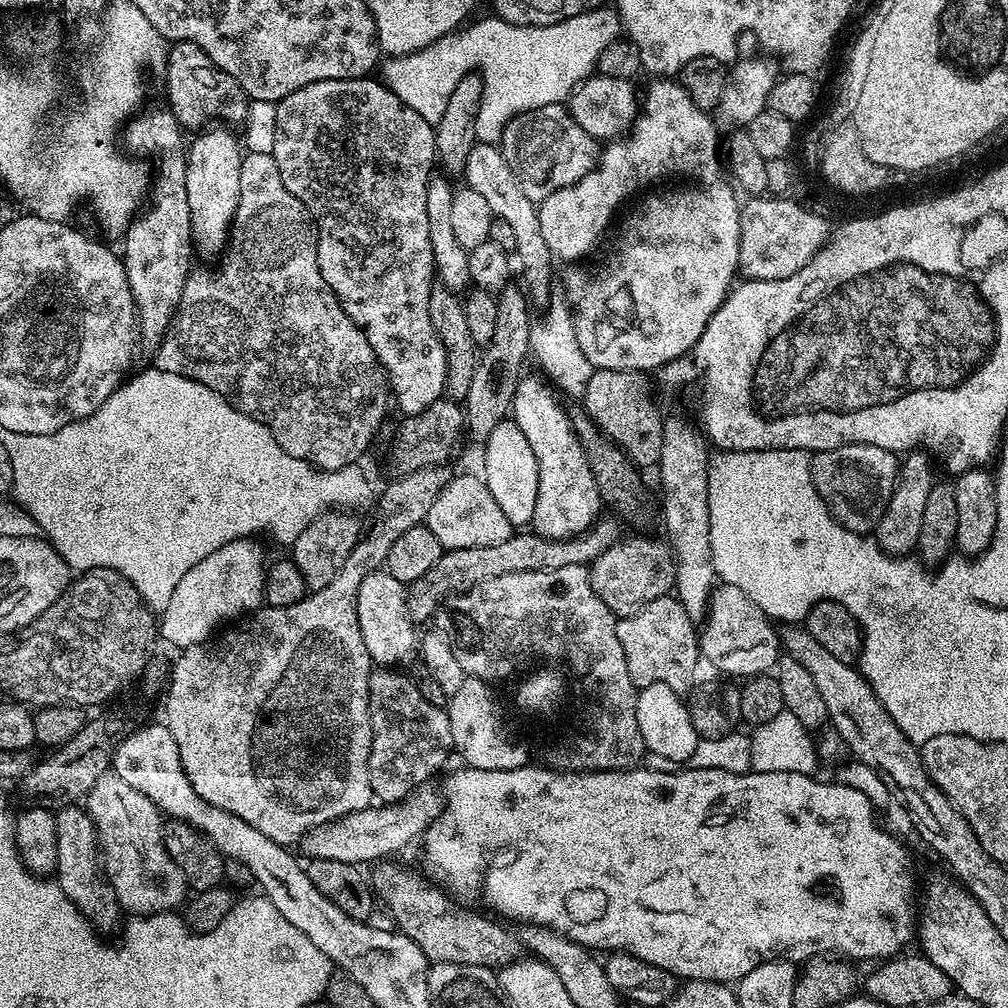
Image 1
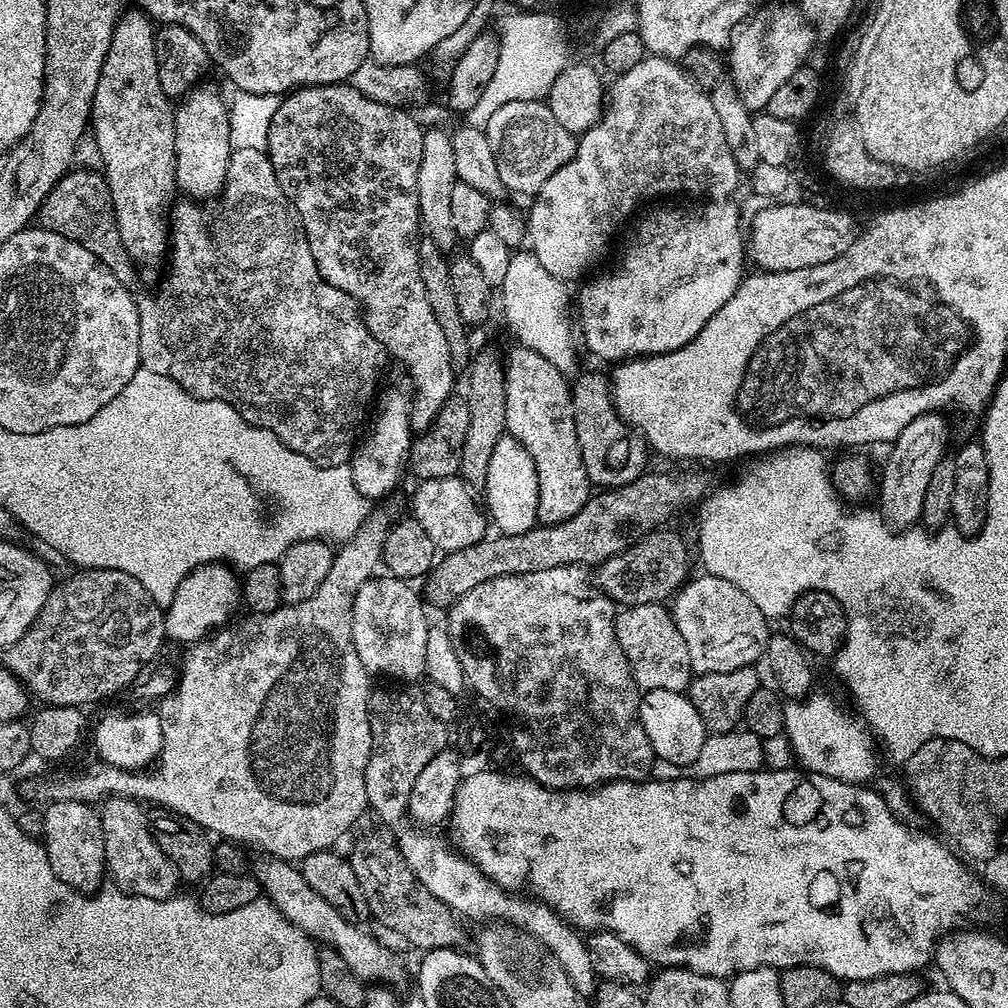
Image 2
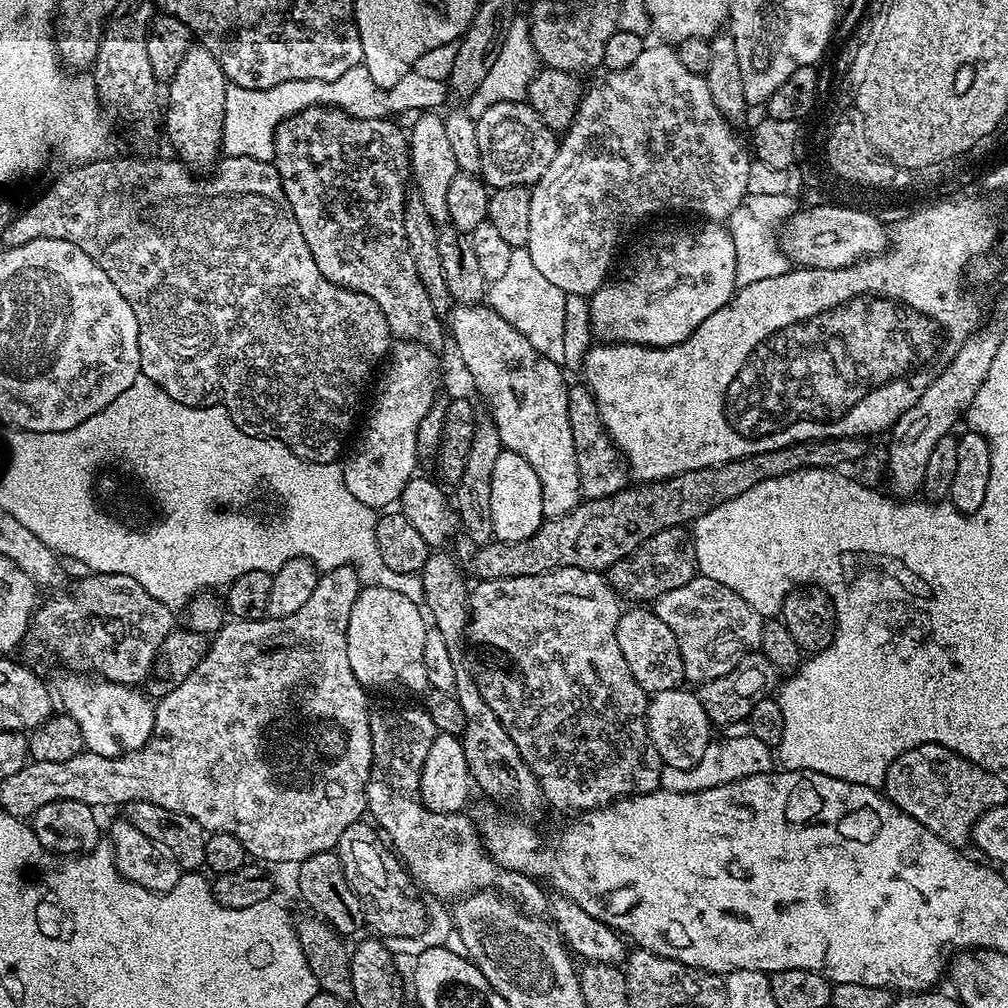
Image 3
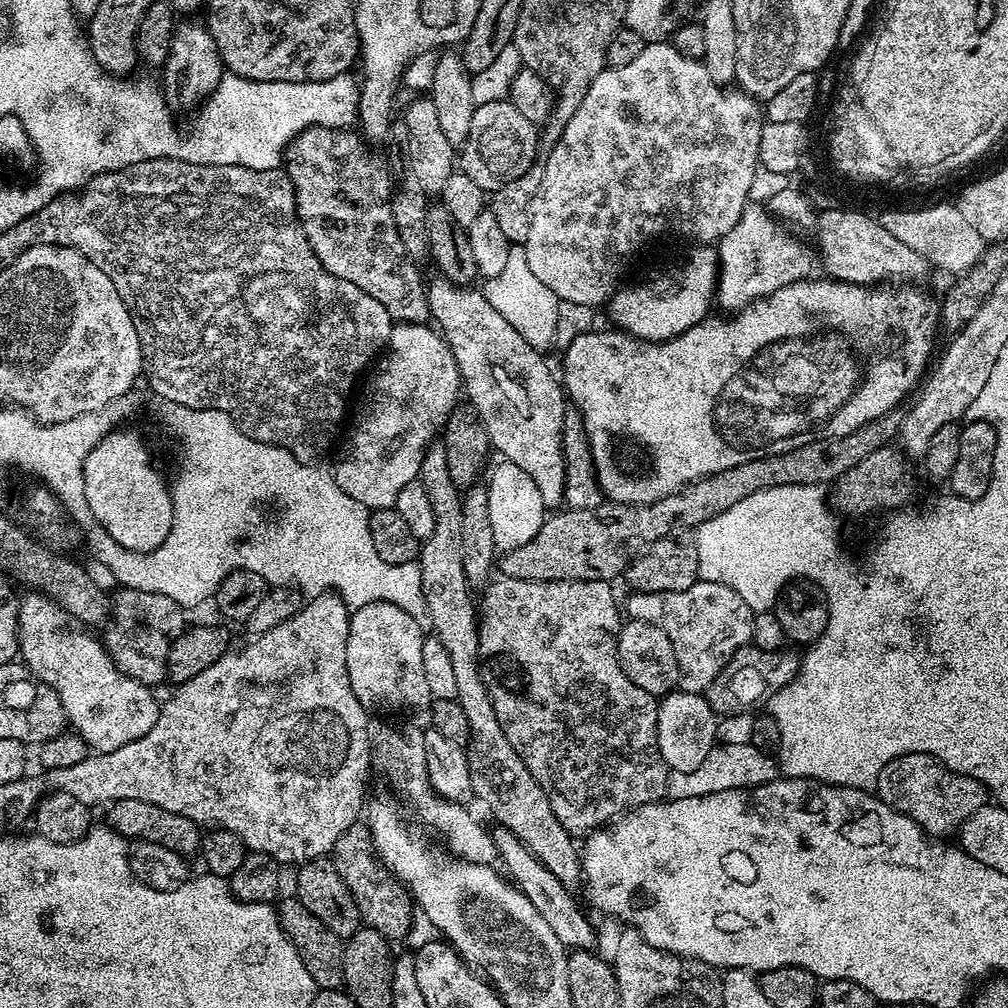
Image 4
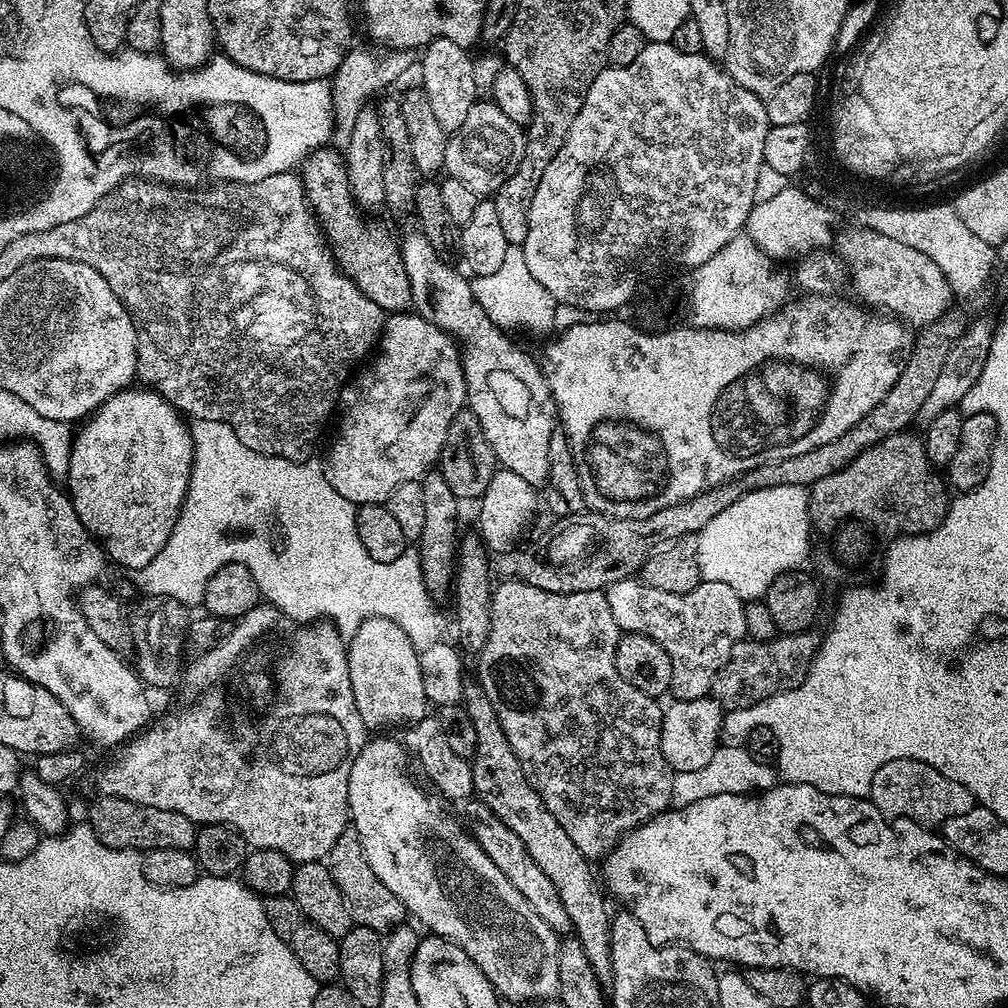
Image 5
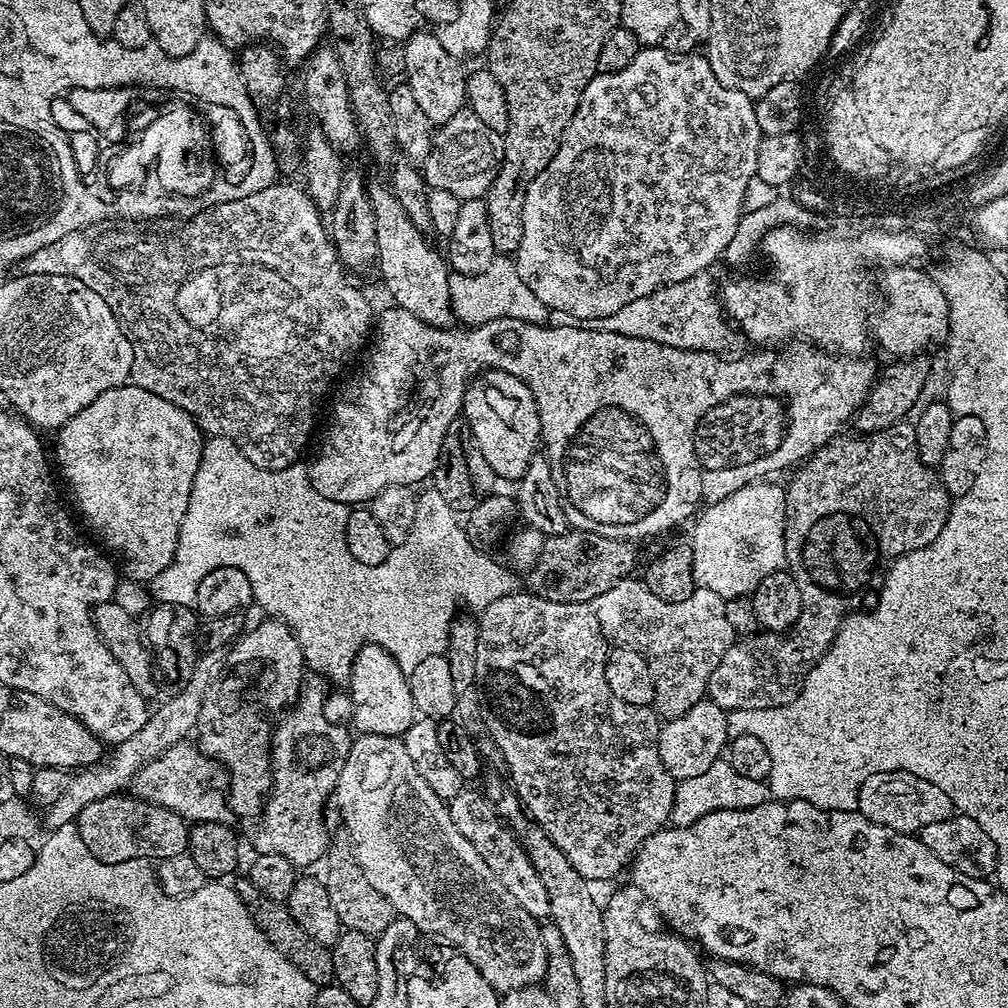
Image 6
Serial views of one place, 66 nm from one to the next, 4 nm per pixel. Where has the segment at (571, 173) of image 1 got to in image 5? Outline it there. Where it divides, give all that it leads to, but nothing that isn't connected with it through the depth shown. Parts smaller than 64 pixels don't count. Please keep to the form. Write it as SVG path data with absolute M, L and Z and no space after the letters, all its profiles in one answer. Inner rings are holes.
M477 102L466 114L466 122L457 132L451 133L446 146L446 158L443 171L451 179L466 182L470 190L474 190L481 197L491 197L518 170L524 157L525 129L521 125L510 122L506 114L495 102Z

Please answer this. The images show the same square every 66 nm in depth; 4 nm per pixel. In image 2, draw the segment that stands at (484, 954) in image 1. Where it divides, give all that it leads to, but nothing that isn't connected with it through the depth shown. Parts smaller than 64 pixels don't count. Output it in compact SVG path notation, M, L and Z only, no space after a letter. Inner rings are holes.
M372 836L369 840L360 840L356 849L350 852L352 869L366 894L368 911L371 919L377 920L384 928L397 932L408 944L419 950L434 948L456 948L460 940L460 924L455 912L446 907L406 866L399 847L395 843L387 844L384 840Z

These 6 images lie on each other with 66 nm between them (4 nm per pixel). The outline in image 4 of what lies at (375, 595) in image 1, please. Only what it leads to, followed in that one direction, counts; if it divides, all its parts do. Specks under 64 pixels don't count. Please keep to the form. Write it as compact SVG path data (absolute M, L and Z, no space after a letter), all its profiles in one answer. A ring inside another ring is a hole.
M367 603L355 609L349 617L346 668L350 676L351 689L361 705L365 708L422 708L427 709L432 702L430 686L427 685L426 674L423 673L422 646L425 642L420 622L401 607L393 603Z

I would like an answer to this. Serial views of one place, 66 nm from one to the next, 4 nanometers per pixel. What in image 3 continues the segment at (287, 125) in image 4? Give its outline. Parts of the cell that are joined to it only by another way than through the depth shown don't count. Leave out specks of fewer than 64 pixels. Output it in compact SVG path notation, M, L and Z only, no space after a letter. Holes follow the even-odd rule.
M363 62L334 80L299 79L267 87L266 90L250 90L249 87L230 84L224 103L221 149L225 155L270 162L274 158L273 140L277 126L286 117L308 108L336 107L358 118L392 118L392 108L382 108L384 100L378 98L382 89L374 82Z

